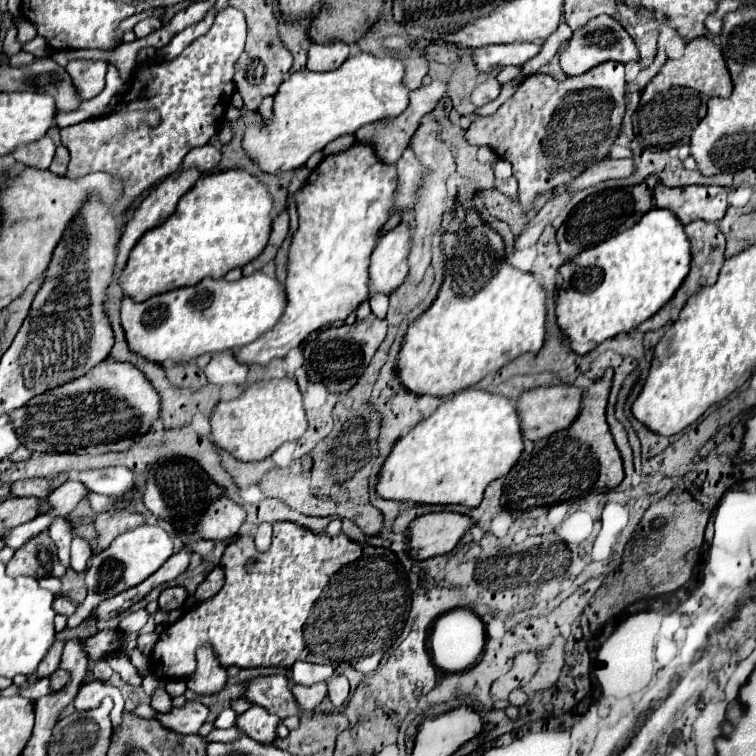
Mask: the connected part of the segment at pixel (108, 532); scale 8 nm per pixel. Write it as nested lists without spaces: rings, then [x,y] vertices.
[[[128,509],[124,511],[118,511],[114,515],[106,515],[106,513],[100,513],[96,519],[94,519],[94,525],[96,525],[96,531],[98,531],[98,545],[100,549],[106,549],[110,547],[110,543],[126,533],[126,531],[132,531],[134,527],[146,523],[144,515],[140,513],[130,513]]]

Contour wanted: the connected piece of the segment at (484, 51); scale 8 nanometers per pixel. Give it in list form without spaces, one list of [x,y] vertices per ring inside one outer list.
[[[510,43],[510,45],[486,45],[474,49],[472,55],[478,65],[478,71],[492,71],[496,67],[524,65],[540,51],[542,51],[540,43]]]

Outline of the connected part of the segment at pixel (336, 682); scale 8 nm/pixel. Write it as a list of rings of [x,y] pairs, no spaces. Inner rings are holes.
[[[334,675],[328,681],[328,697],[332,701],[332,705],[336,709],[340,709],[348,699],[350,699],[350,687],[348,687],[348,679],[342,675]]]

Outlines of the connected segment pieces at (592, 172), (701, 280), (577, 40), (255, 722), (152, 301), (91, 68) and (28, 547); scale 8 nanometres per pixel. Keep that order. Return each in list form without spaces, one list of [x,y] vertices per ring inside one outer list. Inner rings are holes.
[[[606,159],[606,161],[596,163],[594,167],[586,169],[580,177],[576,177],[572,183],[568,183],[566,189],[580,191],[584,187],[598,185],[598,183],[608,181],[608,179],[624,179],[624,177],[630,177],[634,171],[636,171],[636,165],[634,165],[632,159]]]
[[[692,221],[690,225],[686,225],[686,235],[688,235],[688,239],[690,239],[690,243],[692,243],[692,269],[690,269],[688,277],[684,279],[682,287],[678,289],[678,293],[674,295],[674,299],[670,299],[670,303],[666,303],[666,307],[662,307],[662,311],[658,311],[654,317],[650,317],[648,321],[644,321],[644,323],[640,323],[640,325],[636,327],[640,333],[658,331],[658,329],[662,329],[668,321],[678,319],[678,315],[680,315],[682,307],[686,305],[686,301],[688,301],[690,297],[694,297],[700,289],[712,285],[712,283],[718,279],[718,273],[720,273],[720,269],[722,269],[722,265],[724,265],[724,245],[726,245],[726,239],[724,239],[722,231],[718,229],[718,225],[706,223],[706,221]]]
[[[608,15],[596,17],[586,23],[586,27],[578,29],[572,39],[568,41],[568,47],[560,53],[560,65],[566,75],[582,75],[588,69],[606,63],[606,61],[618,61],[618,63],[630,63],[640,61],[640,51],[634,43],[634,39],[626,33],[626,29],[616,21],[608,19]]]
[[[252,705],[246,713],[238,717],[238,729],[258,743],[272,743],[276,739],[276,727],[280,719],[268,713],[264,707]]]
[[[258,271],[238,281],[202,279],[198,285],[154,295],[142,303],[122,299],[122,327],[128,347],[148,361],[192,361],[204,353],[240,349],[270,331],[286,309],[286,289],[274,277]]]
[[[74,59],[66,65],[66,71],[70,73],[82,99],[92,99],[104,89],[106,69],[108,65],[104,61],[90,61],[90,59]]]
[[[40,533],[38,537],[30,539],[24,547],[20,547],[10,563],[6,565],[8,575],[30,575],[30,577],[64,577],[66,567],[60,563],[56,555],[56,545],[48,537],[48,533]]]

